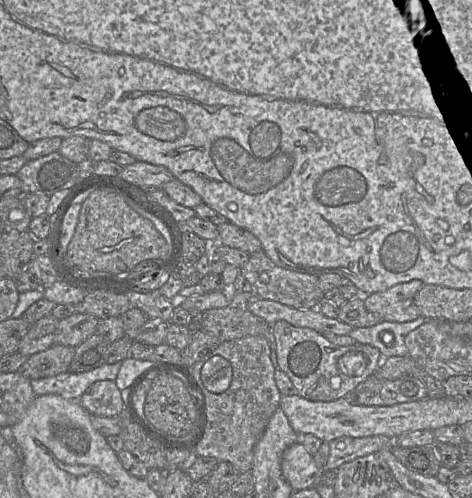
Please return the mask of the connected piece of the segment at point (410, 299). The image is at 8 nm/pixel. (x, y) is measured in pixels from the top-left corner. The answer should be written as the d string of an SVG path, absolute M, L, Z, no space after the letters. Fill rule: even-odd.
M411 280L396 284L391 288L364 296L366 309L379 315L382 321L408 322L420 316L414 304L414 296L424 283Z

